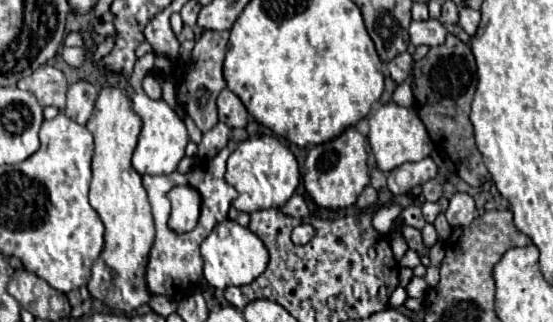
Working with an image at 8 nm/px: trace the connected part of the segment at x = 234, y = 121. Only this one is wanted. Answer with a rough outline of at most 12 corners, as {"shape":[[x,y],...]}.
{"shape":[[229,89],[217,97],[219,121],[245,127],[247,109]]}

